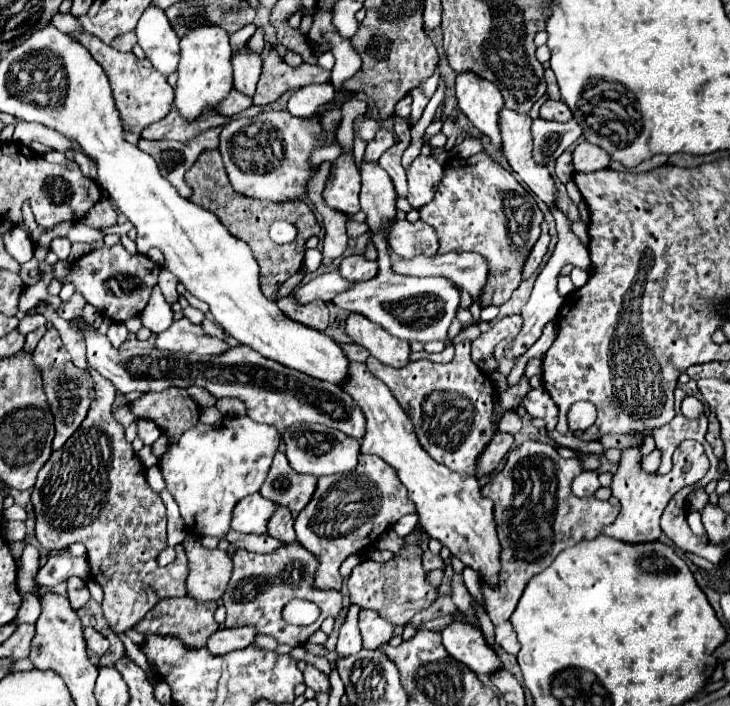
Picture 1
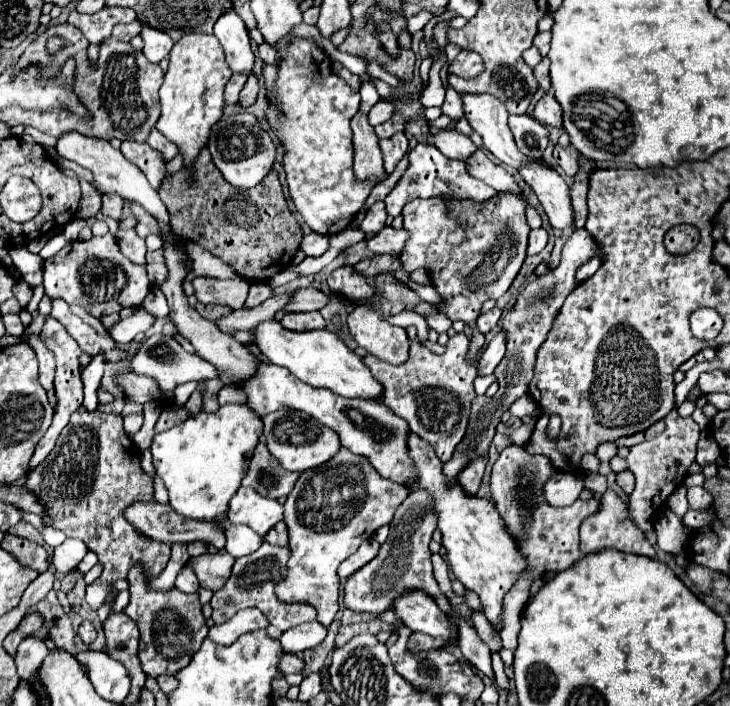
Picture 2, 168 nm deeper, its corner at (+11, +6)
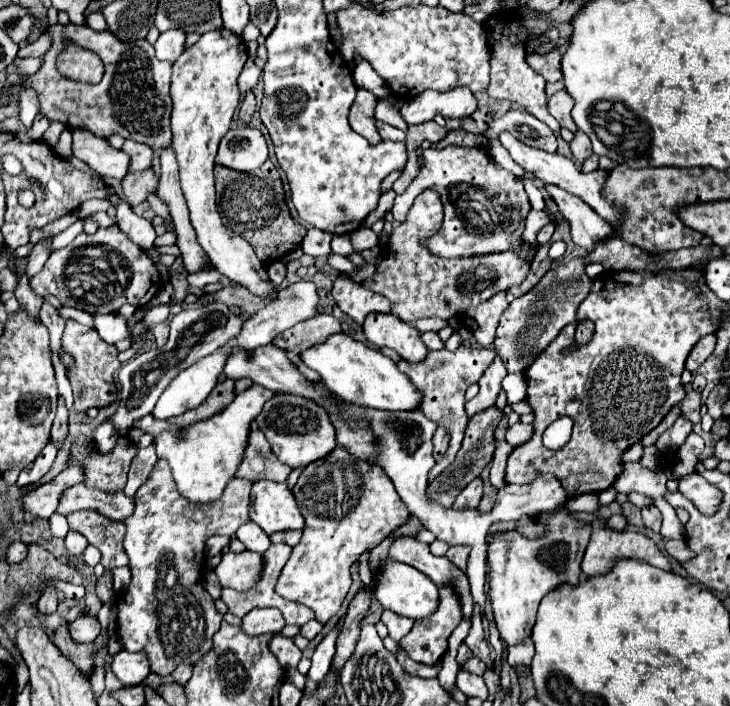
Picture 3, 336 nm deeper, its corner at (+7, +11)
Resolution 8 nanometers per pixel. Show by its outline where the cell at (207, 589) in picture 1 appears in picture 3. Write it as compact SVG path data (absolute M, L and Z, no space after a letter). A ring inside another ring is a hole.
M226 552L222 562L216 568L216 576L222 586L234 590L246 590L260 580L260 572L264 572L264 558L256 552Z

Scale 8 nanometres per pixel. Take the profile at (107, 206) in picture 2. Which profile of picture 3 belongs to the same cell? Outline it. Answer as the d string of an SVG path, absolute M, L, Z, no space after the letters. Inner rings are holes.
M150 168L148 172L132 172L122 180L122 190L132 206L144 202L148 194L154 194L158 190L158 176Z

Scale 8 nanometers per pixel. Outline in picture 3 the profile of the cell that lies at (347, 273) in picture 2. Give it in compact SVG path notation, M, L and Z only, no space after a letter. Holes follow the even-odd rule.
M340 274L338 280L334 282L332 296L334 296L338 308L360 326L370 312L376 312L376 314L388 314L390 312L390 304L384 296L374 294L372 290L364 288L362 284L352 282L344 274Z

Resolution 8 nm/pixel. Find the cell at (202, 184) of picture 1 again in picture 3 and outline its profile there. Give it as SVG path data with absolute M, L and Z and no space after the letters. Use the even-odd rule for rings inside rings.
M270 160L264 166L252 172L236 172L224 166L214 168L216 174L216 196L218 196L218 210L226 226L244 232L244 240L250 242L254 252L262 262L274 262L286 252L300 246L302 238L306 236L306 228L300 226L292 216L284 202L284 190L278 170Z

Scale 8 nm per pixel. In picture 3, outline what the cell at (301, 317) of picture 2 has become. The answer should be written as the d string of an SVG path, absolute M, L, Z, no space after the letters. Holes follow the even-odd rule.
M316 314L314 318L308 318L292 326L288 332L282 332L280 336L276 336L272 344L300 356L300 352L324 342L328 336L338 332L342 332L338 318L330 314Z

